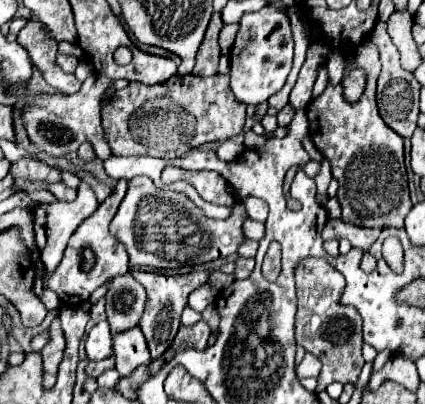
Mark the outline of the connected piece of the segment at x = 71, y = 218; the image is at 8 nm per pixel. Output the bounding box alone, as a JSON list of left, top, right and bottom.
[34,181,98,273]

